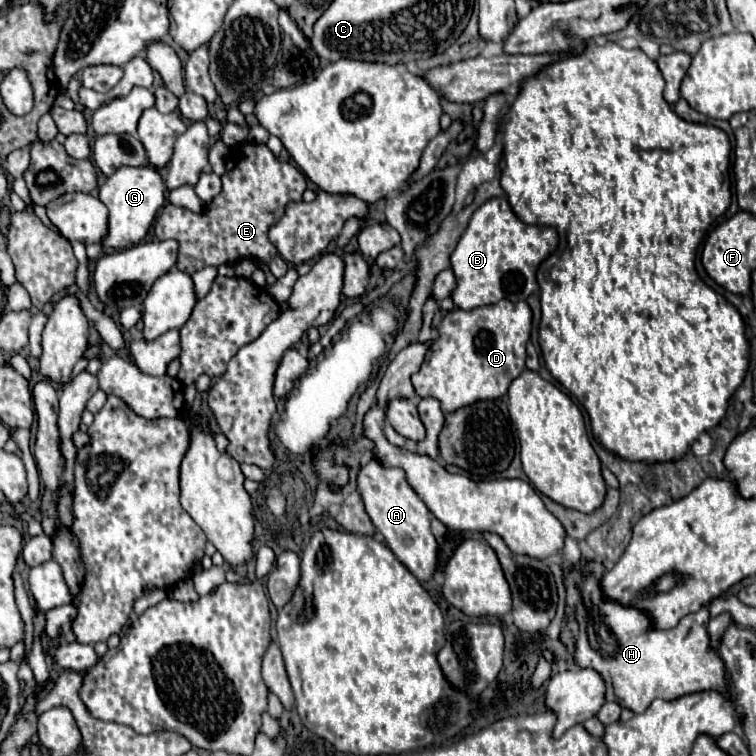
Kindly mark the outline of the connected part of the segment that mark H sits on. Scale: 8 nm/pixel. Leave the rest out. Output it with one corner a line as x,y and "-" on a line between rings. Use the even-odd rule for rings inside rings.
589,560
581,568
573,564
563,572
563,582
567,590
567,612
575,614
579,624
575,660
581,668
593,668
603,676
607,682
607,700
619,702
621,708
643,712
655,698
675,700
701,690
729,694
723,660
709,646
707,606
681,618
675,628
659,630
645,610
623,606
603,594
601,578
605,570
605,564
597,560
-
581,570
589,574
583,576

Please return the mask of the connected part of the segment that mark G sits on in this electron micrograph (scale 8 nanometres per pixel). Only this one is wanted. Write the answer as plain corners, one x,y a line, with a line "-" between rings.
121,166
99,188
99,200
109,210
109,232
107,238
103,240
103,246
121,250
139,244
147,236
157,216
157,210
165,204
165,182
153,166
141,166
141,168

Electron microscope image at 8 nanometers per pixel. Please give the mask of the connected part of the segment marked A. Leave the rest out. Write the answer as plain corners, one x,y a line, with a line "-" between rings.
371,458
369,464
361,466
357,486
363,496
365,510
371,522
385,536
387,546
393,550
399,562
419,582
431,580
435,574
435,566
437,566
437,540
431,534
429,510
427,506
423,506
423,500
415,494
415,490
407,486
407,480
403,478
403,470
385,468
379,462
375,462
375,458

